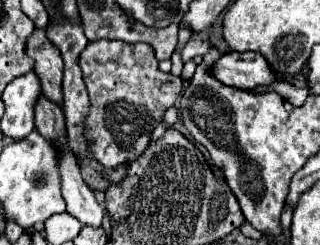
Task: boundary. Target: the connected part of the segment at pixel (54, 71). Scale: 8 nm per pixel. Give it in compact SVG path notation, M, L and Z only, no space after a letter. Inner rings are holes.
M36 28L28 38L28 56L34 58L34 72L42 82L42 94L62 106L62 72L64 62L60 50L48 40L46 28Z

